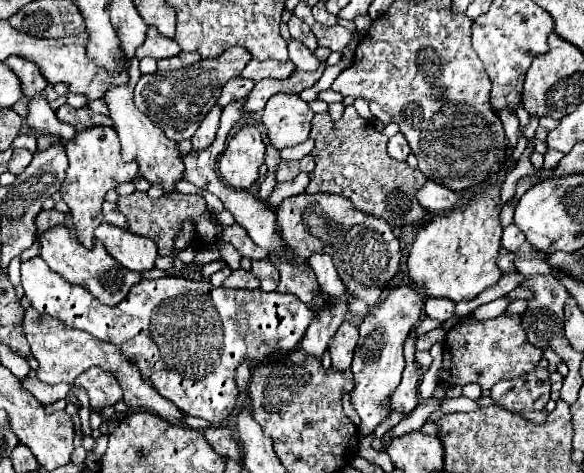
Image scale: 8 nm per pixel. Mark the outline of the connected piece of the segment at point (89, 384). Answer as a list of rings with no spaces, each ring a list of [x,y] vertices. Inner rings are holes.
[[[91,367],[83,375],[79,375],[75,379],[75,385],[87,391],[91,411],[97,411],[97,413],[101,413],[103,407],[115,405],[117,401],[123,399],[119,381],[111,373],[99,369],[99,367]]]

